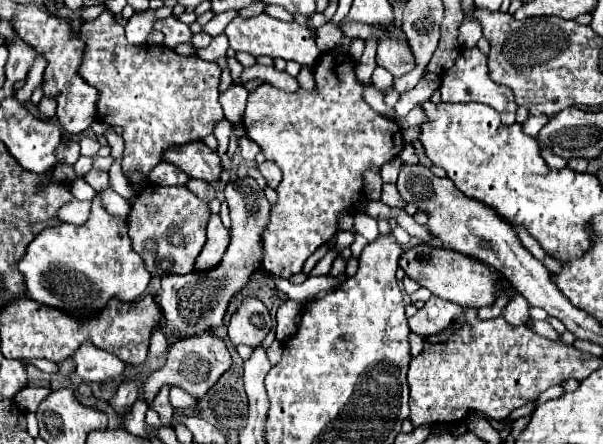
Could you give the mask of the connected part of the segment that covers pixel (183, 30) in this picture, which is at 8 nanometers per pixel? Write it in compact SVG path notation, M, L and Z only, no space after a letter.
M167 17L167 19L155 21L155 23L153 23L153 29L161 31L161 33L165 35L165 41L163 41L163 43L165 43L167 47L171 47L171 49L175 49L179 43L189 43L191 37L193 37L189 25L177 21L175 17Z

